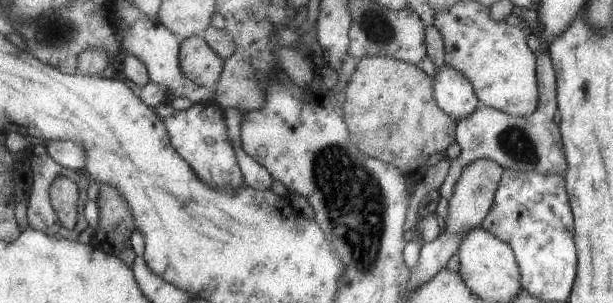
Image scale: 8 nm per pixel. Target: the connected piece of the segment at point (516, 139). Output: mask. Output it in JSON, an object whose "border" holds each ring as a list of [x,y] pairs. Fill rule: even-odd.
{"border":[[[536,52],[535,57],[539,89],[538,107],[523,117],[513,117],[500,109],[479,106],[472,114],[460,119],[455,128],[455,142],[459,144],[460,152],[457,157],[451,159],[448,172],[438,189],[440,197],[450,198],[460,171],[476,159],[496,161],[496,164],[503,169],[560,175],[563,178],[567,170],[566,153],[563,151],[559,125],[552,121],[554,112],[558,109],[558,101],[555,97],[555,69],[552,68],[548,52],[546,54]]]}

